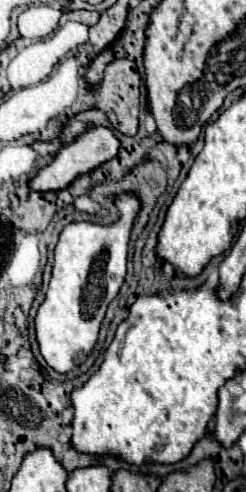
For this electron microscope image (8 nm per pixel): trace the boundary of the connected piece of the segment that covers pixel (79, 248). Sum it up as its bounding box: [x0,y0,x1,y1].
[36,194,140,374]

